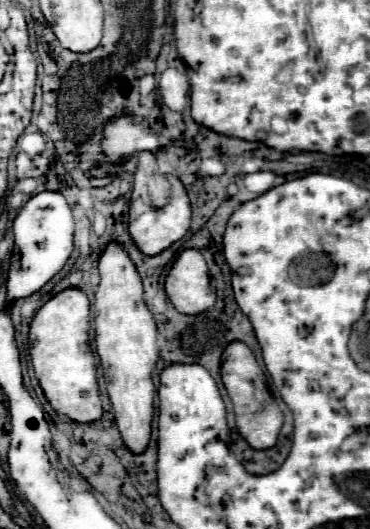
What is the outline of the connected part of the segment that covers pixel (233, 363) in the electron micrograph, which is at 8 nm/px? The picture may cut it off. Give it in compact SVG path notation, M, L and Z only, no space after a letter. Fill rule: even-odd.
M231 342L225 348L223 362L221 362L221 378L223 378L223 384L231 396L231 402L233 402L239 434L247 440L247 444L253 450L273 448L277 442L279 430L283 426L283 414L267 388L263 370L259 368L253 352L243 342Z

